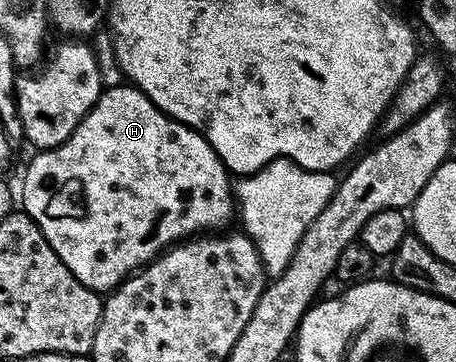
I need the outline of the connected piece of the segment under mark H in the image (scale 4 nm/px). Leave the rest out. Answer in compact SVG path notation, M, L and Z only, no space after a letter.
M121 84L116 87L107 88L101 93L94 108L74 128L70 140L66 140L62 145L55 146L52 150L42 150L33 153L33 158L29 160L28 167L24 170L24 187L18 190L18 194L24 197L23 213L28 214L38 224L42 236L58 252L58 256L66 268L82 284L99 294L106 294L117 288L129 275L141 269L149 260L161 255L169 246L187 239L189 236L200 236L205 232L220 232L231 218L234 218L234 190L228 186L229 171L224 169L223 162L214 152L214 148L198 133L191 130L186 124L174 120L169 114L163 114L136 86L131 84Z

